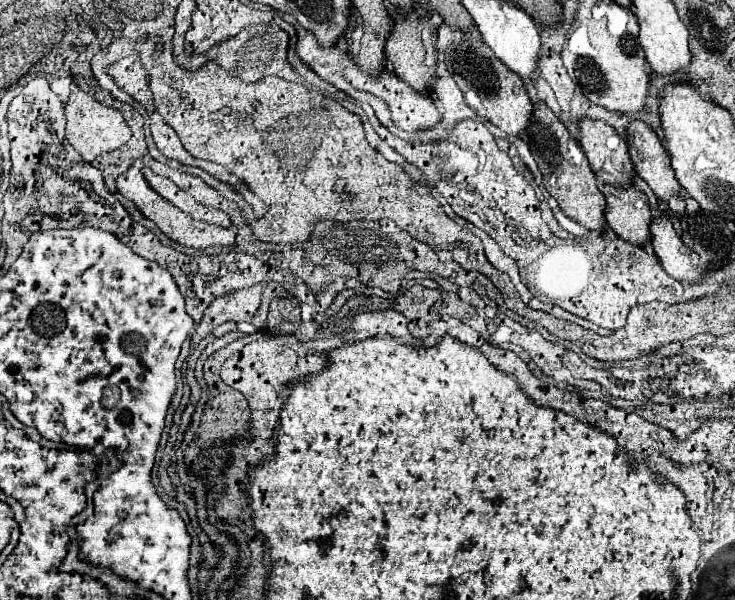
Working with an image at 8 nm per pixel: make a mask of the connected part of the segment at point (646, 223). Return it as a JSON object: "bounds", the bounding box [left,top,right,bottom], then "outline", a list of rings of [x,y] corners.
{"bounds":[600,186,652,244],"outline":[[[600,186],[606,208],[604,216],[608,226],[628,242],[644,244],[650,238],[650,220],[652,212],[648,206],[648,198],[636,186],[628,188],[614,188],[614,186]]]}

